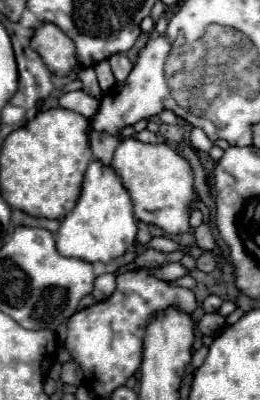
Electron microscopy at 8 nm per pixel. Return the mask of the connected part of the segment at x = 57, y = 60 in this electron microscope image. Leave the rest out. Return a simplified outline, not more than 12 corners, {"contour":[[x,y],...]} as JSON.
{"contour":[[40,24],[30,46],[50,72],[76,66],[72,40],[54,24]]}

